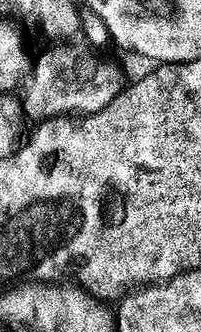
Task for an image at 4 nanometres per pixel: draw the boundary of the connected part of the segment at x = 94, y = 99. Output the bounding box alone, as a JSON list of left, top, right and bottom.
[23,46,127,120]

